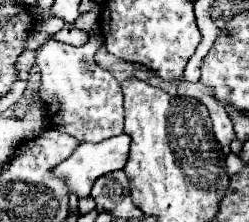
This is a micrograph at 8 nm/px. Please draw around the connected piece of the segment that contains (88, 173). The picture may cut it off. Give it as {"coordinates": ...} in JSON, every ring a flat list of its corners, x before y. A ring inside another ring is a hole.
{"coordinates":[[126,133,104,139,102,143,80,143,80,147,60,165,56,165,52,169,52,177,60,177,64,179,66,187,70,193,76,193,78,199,86,199,90,195,90,189,94,185,94,181,110,171,122,169,126,165,128,159,128,151,130,151,130,137]]}

